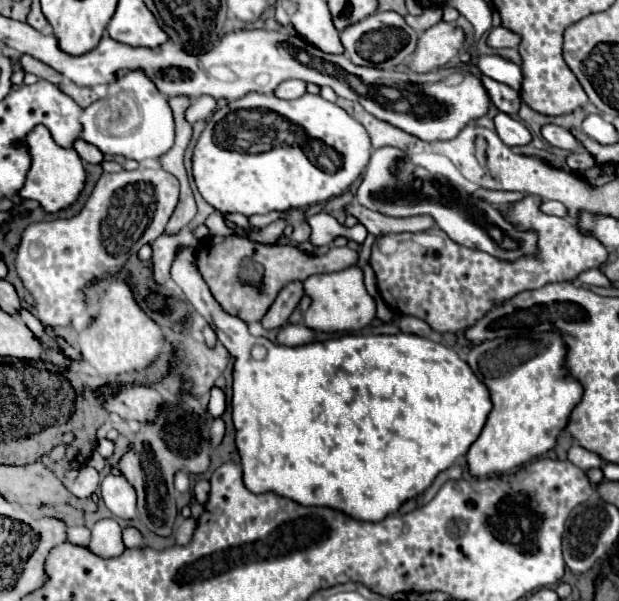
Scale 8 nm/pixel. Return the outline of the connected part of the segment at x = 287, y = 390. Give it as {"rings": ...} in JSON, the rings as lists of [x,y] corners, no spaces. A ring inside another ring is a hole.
{"rings":[[[184,247],[174,259],[172,279],[234,357],[232,421],[244,485],[252,493],[274,491],[300,505],[326,505],[354,519],[382,521],[386,515],[396,513],[404,501],[430,487],[440,471],[464,455],[486,423],[492,409],[488,389],[470,371],[468,363],[442,343],[402,332],[397,335],[367,332],[286,347],[266,337],[250,335],[242,319],[222,311],[202,281],[190,247]],[[254,345],[268,349],[262,361],[250,357]]]}

